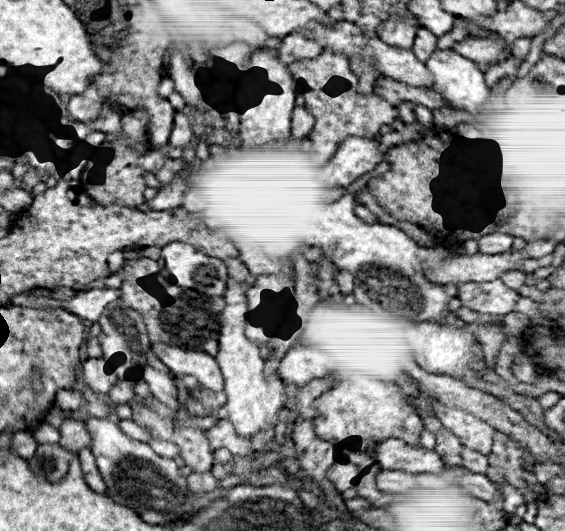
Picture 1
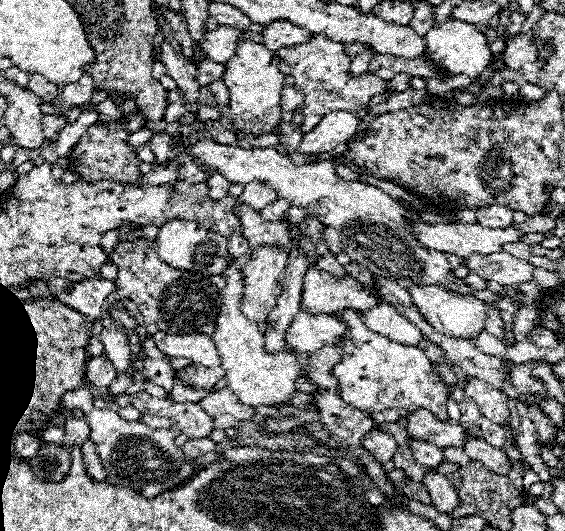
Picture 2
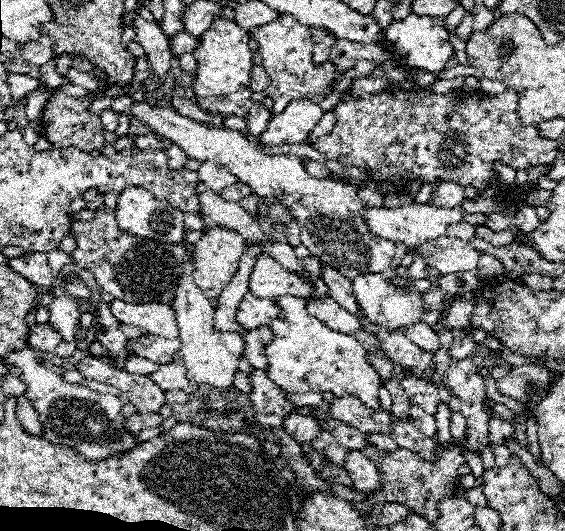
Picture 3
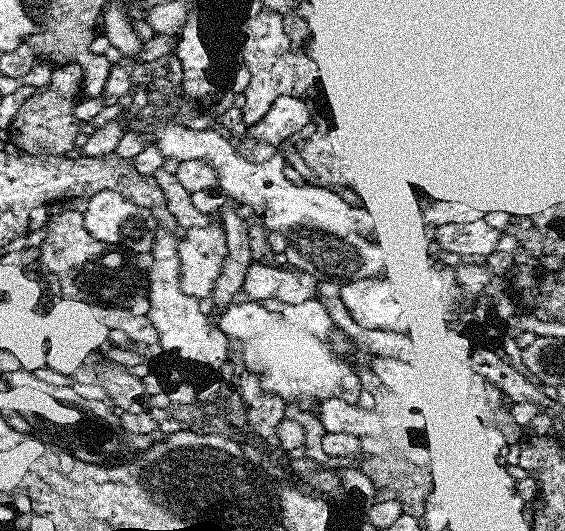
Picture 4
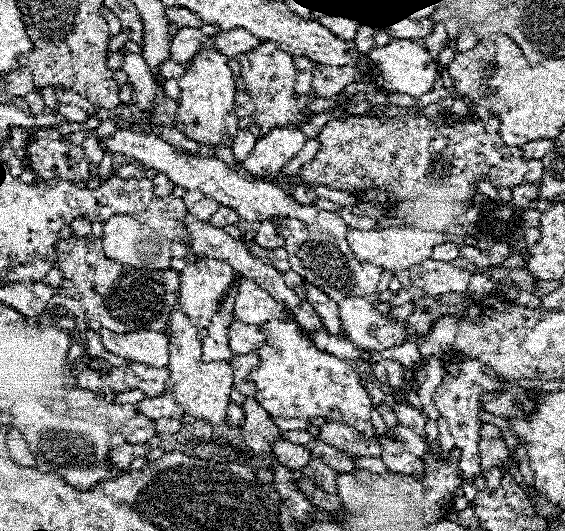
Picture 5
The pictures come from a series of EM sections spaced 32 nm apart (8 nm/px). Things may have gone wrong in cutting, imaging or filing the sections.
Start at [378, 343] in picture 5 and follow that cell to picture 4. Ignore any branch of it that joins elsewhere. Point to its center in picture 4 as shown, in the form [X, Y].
[392, 304]

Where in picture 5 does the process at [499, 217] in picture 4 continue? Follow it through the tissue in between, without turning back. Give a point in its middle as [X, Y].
[446, 252]

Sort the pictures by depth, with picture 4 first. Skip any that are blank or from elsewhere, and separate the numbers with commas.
4, 1, 2, 3, 5

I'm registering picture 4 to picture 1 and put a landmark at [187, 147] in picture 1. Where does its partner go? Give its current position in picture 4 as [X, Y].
[124, 95]

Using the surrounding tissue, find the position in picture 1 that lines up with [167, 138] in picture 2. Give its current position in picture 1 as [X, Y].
[170, 163]

